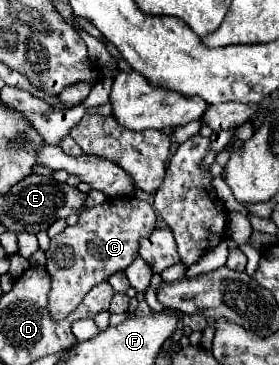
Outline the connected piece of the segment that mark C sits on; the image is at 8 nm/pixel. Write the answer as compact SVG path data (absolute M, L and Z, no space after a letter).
M135 196L107 198L107 202L83 210L75 226L67 226L61 234L51 238L51 246L45 252L45 270L51 276L49 314L51 320L67 318L85 298L85 294L99 282L105 282L111 274L125 270L135 258L139 238L149 236L157 228L155 210Z

